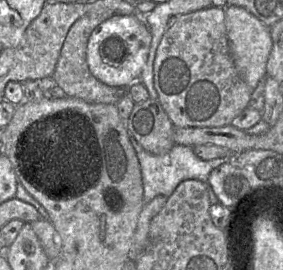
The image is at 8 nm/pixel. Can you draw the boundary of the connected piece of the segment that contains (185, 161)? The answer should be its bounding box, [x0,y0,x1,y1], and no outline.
[130,134,231,203]

